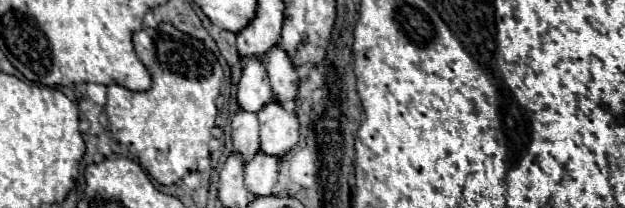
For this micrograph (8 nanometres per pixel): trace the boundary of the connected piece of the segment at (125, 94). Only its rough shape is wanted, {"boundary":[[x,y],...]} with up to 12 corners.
{"boundary":[[169,23],[133,35],[153,87],[109,129],[161,185],[209,157],[223,71]]}

